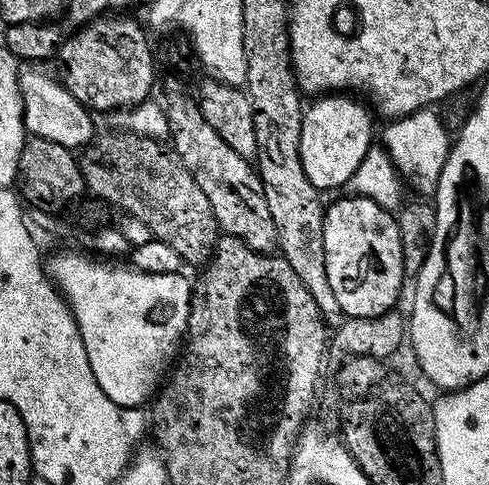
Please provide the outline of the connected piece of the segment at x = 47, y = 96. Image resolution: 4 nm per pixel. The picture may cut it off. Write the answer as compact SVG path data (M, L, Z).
M28 68L19 75L20 98L24 106L24 128L33 138L54 140L69 148L84 148L92 142L92 118L87 106L82 105L59 81L48 74L39 74L39 69Z

